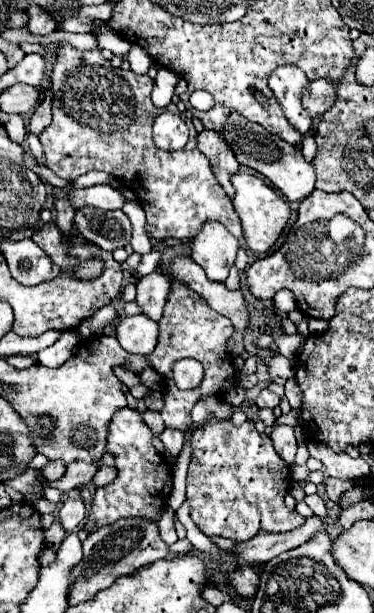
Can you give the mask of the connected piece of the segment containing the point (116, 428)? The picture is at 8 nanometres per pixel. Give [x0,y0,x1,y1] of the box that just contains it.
[83,408,173,534]

